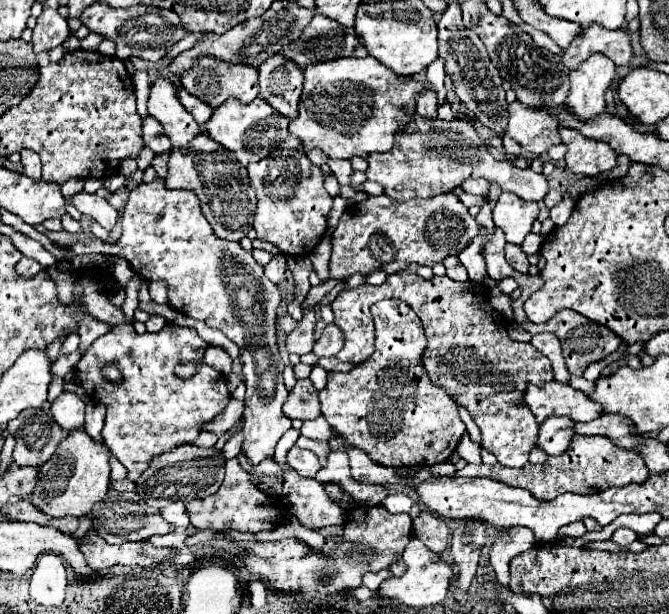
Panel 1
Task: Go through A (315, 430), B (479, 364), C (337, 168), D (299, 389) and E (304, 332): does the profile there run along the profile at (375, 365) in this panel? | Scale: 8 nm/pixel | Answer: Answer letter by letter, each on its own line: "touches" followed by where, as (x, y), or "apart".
A: touches (328, 423)
B: touches (424, 348)
C: apart
D: touches (319, 404)
E: apart

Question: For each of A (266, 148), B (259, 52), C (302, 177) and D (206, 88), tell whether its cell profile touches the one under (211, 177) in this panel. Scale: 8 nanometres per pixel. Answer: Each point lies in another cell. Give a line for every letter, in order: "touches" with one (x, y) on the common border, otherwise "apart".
A: touches (223, 147)
B: apart
C: touches (254, 193)
D: apart

